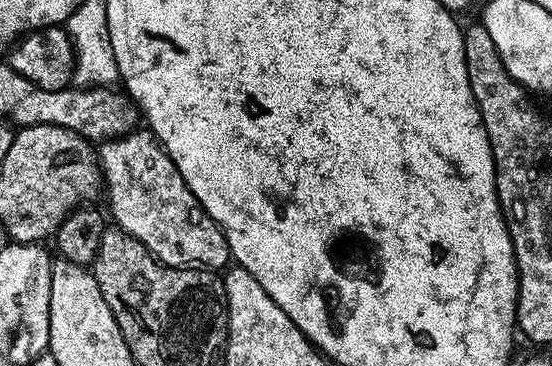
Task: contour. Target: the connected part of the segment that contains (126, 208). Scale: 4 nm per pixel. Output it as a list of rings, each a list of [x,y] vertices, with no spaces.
[[[135,130],[116,140],[105,141],[97,149],[98,167],[104,181],[104,196],[110,199],[109,215],[114,215],[113,223],[130,236],[136,237],[141,244],[162,264],[170,268],[208,268],[222,270],[231,263],[230,247],[215,220],[200,206],[192,190],[184,182],[180,170],[164,151],[153,132]]]

